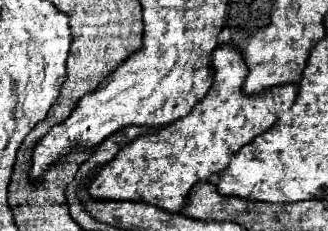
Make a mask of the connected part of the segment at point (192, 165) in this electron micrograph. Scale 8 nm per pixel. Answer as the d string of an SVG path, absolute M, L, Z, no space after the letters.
M218 46L212 52L212 68L214 84L190 114L168 124L160 132L138 136L126 144L114 160L100 168L88 186L94 200L136 200L162 210L182 210L196 182L226 168L234 152L250 144L258 134L264 134L296 100L298 88L294 84L274 86L260 94L246 96L242 84L248 68L240 52L232 46Z

